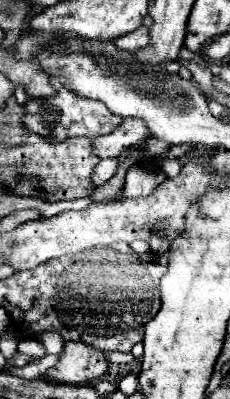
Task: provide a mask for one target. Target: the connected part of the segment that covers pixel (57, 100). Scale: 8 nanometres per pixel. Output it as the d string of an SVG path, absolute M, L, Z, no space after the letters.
M50 76L50 84L52 84L52 88L56 88L56 92L52 96L44 96L44 98L28 96L28 100L24 104L26 114L22 116L24 128L28 128L30 132L34 132L42 138L48 138L48 140L66 140L66 138L74 138L74 136L94 138L100 134L108 134L108 132L112 132L112 128L116 128L116 124L122 122L122 118L112 116L112 112L108 112L108 108L104 108L104 104L76 94L64 82L66 80L62 80L60 76Z

